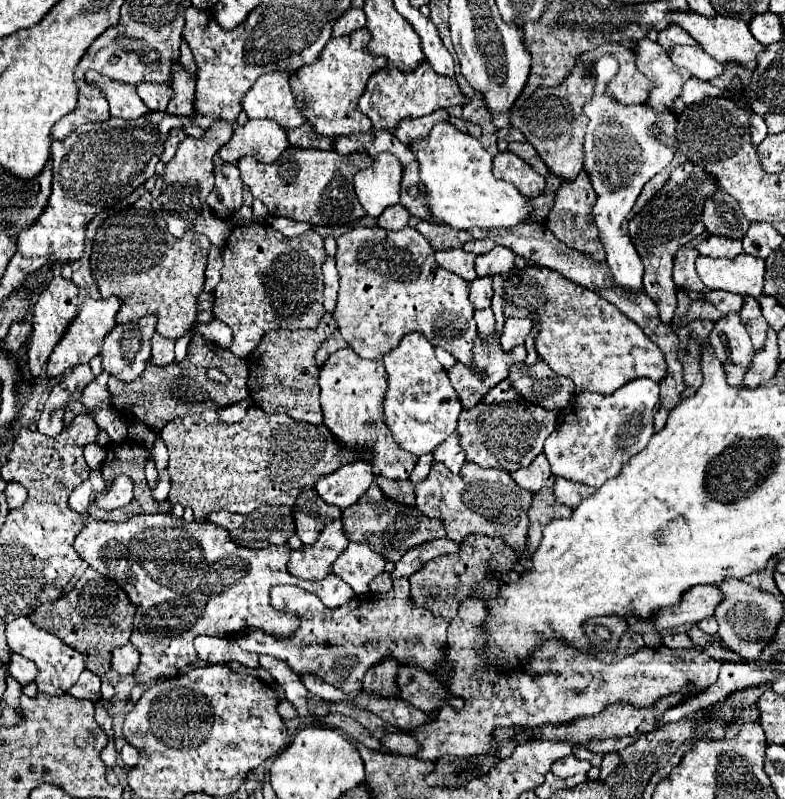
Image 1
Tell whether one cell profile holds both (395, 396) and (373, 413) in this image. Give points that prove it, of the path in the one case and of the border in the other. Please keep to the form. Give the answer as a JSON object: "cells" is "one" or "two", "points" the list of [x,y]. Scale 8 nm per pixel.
{"cells":"two","points":[[382,360],[388,376],[388,388],[383,402],[385,422],[388,424],[394,439],[400,444],[400,447],[417,455],[419,458]]}

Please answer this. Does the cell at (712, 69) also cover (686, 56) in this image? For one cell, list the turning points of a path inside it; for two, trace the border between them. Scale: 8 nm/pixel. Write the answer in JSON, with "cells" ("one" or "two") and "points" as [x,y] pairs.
{"cells":"one","points":[[700,56]]}

